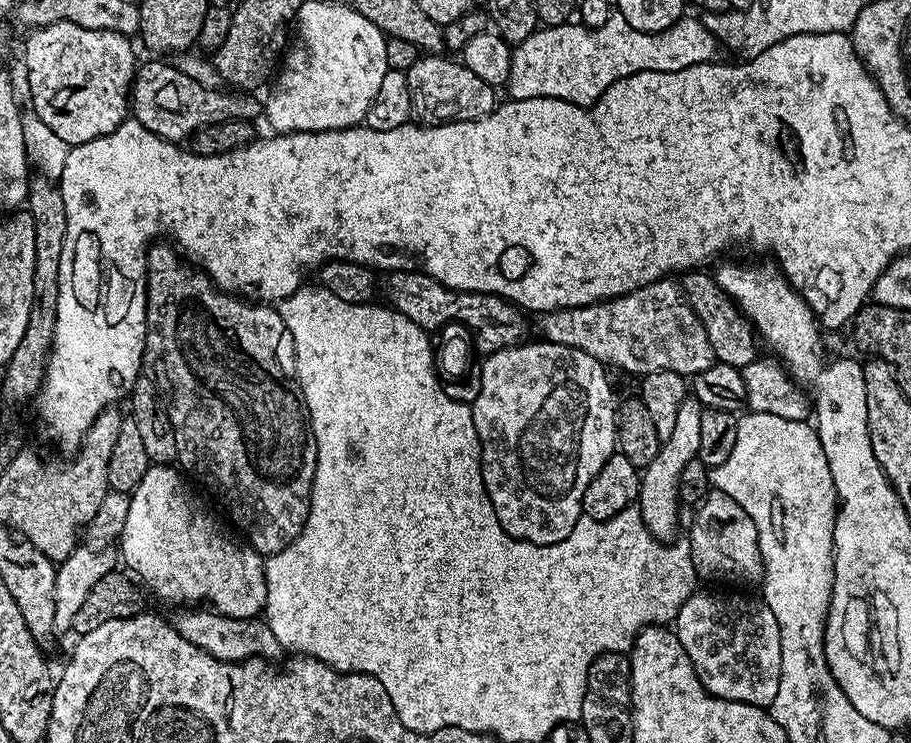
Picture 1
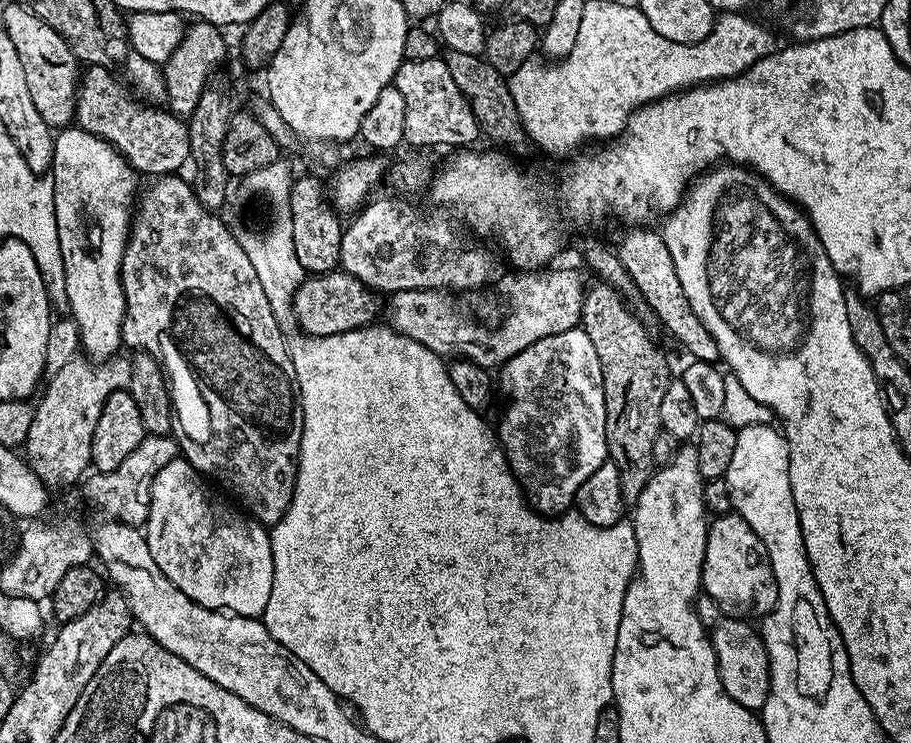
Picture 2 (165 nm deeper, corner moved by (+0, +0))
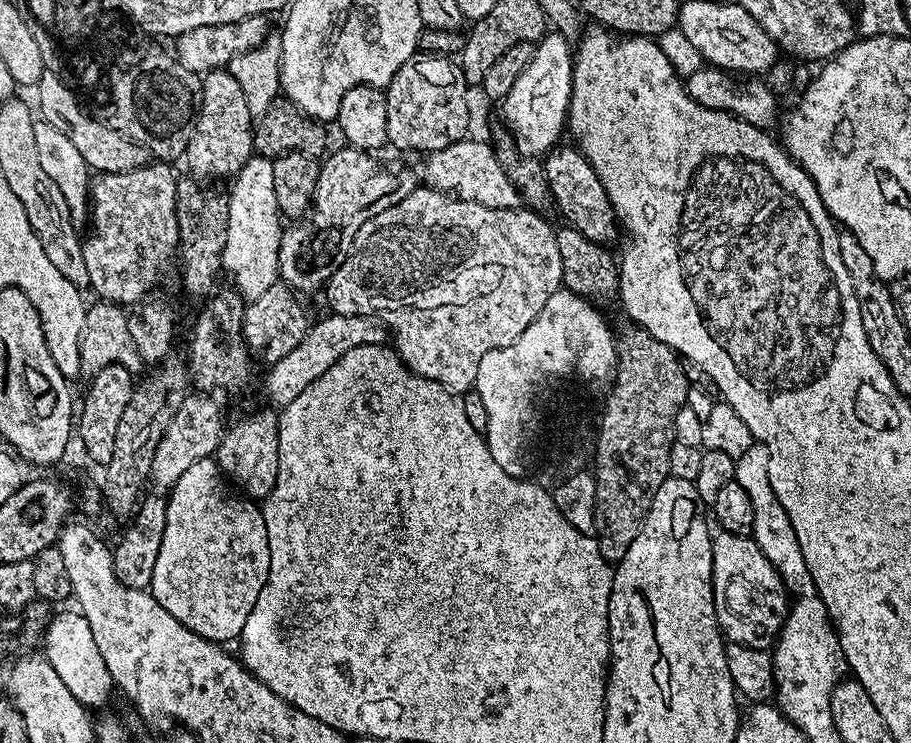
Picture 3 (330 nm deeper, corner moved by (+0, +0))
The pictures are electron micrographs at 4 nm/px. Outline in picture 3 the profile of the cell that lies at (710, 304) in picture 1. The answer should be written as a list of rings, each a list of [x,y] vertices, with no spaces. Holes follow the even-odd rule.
[[[557,146],[547,153],[543,161],[545,178],[549,186],[551,203],[562,215],[571,227],[577,228],[586,238],[605,246],[611,245],[611,240],[618,232],[618,217],[598,174],[592,169],[592,163],[584,156],[579,147],[564,148]]]

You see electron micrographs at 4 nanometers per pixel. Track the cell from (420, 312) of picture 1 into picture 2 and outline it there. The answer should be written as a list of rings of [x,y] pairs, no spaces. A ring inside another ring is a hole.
[[[321,272],[309,275],[296,289],[291,311],[296,312],[296,320],[300,323],[299,331],[309,336],[329,336],[330,334],[346,334],[355,328],[367,328],[381,315],[381,297],[375,288],[368,288],[349,272]]]

